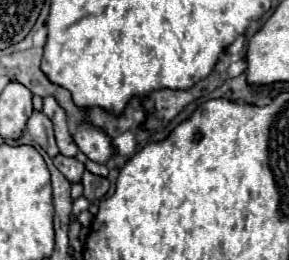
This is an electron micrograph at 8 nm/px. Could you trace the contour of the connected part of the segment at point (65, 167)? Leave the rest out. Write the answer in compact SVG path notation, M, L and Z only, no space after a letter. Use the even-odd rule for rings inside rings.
M54 157L54 165L58 167L58 171L70 181L70 183L80 183L82 181L82 173L84 173L84 165L76 159L68 159L68 157Z

